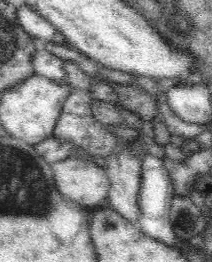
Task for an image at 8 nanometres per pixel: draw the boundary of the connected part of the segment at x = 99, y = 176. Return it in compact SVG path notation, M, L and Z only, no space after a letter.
M71 156L53 162L51 167L57 189L64 198L86 208L98 207L107 198L110 181L105 167Z

